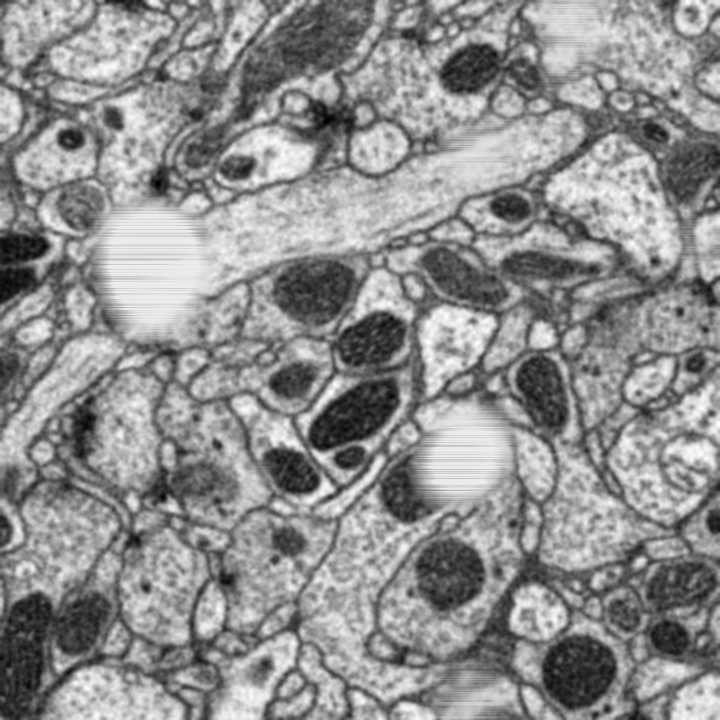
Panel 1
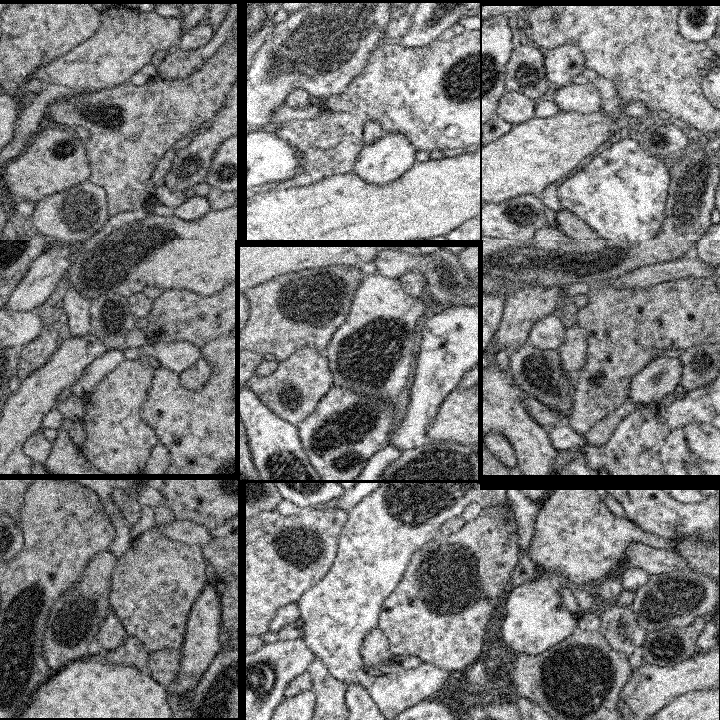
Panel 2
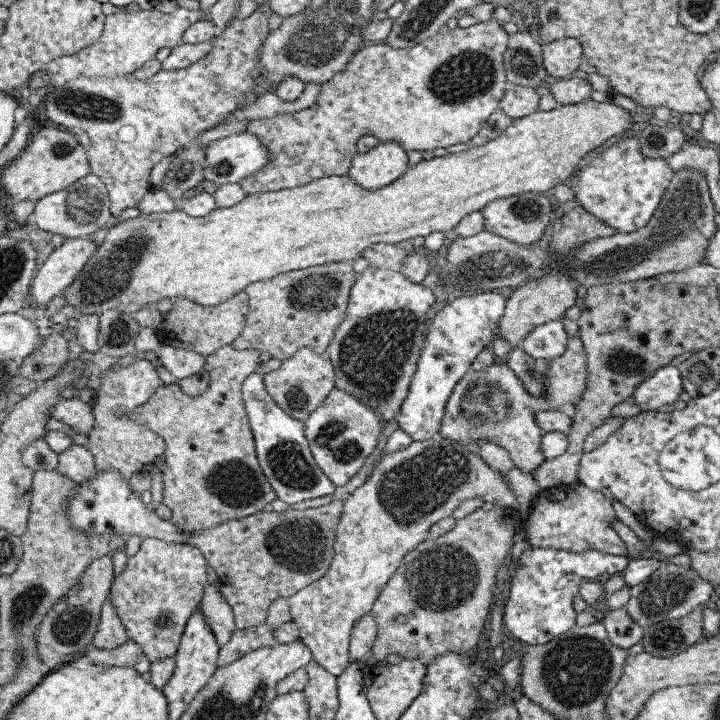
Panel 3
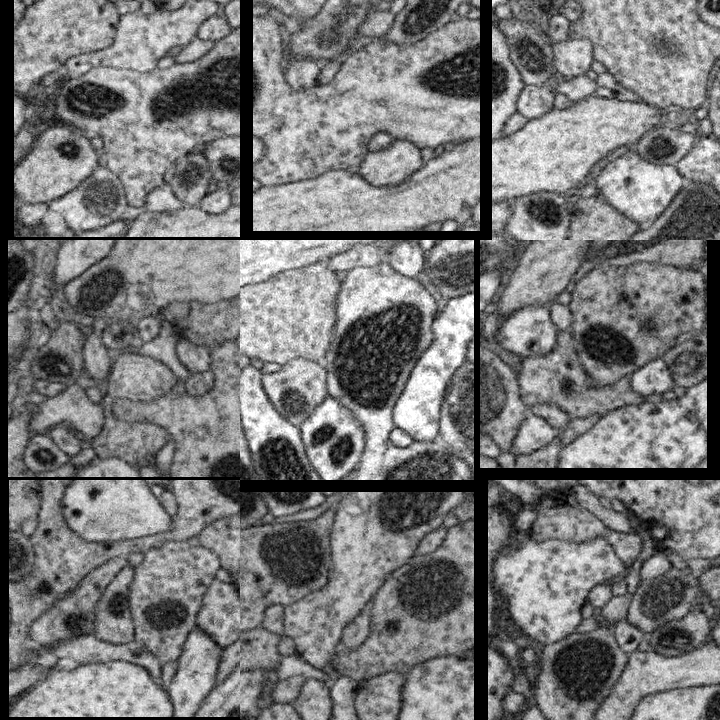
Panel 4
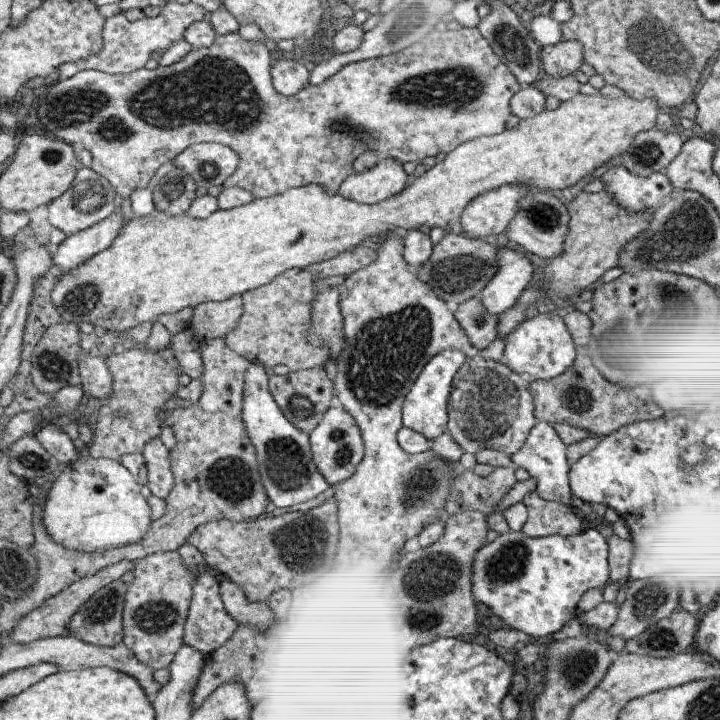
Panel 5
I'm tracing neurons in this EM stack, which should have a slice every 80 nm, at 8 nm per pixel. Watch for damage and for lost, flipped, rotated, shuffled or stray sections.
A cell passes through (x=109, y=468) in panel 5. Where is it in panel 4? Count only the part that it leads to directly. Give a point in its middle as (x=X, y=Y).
(x=108, y=500)

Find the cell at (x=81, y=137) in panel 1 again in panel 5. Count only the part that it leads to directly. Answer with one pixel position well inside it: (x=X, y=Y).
(x=44, y=167)

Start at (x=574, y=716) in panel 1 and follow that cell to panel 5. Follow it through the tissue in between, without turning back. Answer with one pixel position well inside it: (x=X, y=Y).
(x=575, y=666)

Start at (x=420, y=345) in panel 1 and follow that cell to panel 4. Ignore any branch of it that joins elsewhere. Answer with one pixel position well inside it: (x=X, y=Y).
(x=417, y=412)

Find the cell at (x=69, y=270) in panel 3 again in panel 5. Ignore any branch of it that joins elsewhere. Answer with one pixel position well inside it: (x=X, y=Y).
(x=80, y=246)

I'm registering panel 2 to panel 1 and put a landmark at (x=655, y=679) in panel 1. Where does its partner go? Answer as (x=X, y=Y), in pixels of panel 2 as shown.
(x=654, y=688)

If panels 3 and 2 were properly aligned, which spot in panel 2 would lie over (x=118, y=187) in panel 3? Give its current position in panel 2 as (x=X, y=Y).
(x=115, y=191)

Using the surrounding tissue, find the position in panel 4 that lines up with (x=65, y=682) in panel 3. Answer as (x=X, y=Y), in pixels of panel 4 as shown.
(x=74, y=678)

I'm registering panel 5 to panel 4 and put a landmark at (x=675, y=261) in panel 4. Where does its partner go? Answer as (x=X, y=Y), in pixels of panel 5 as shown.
(x=688, y=273)

